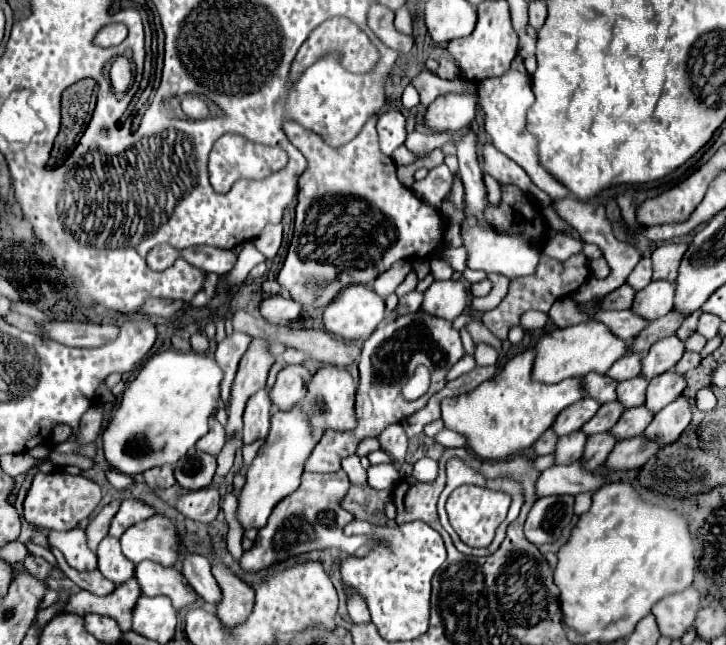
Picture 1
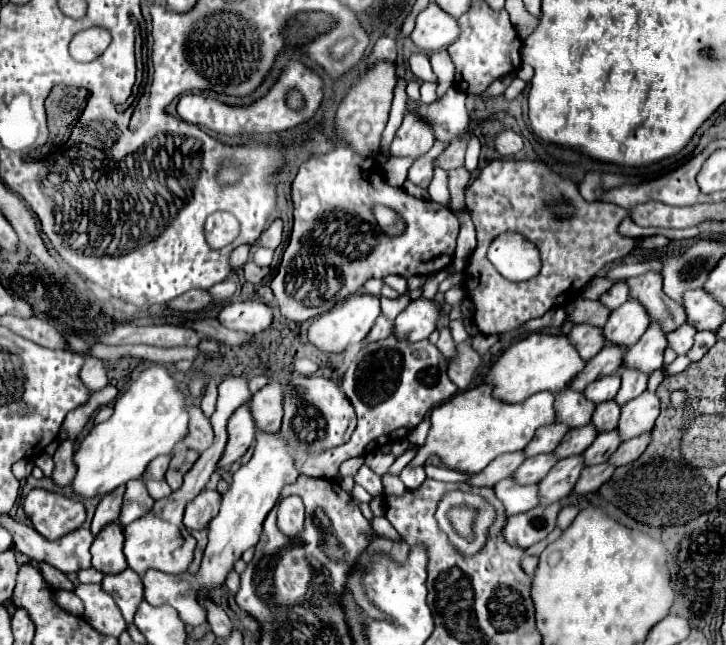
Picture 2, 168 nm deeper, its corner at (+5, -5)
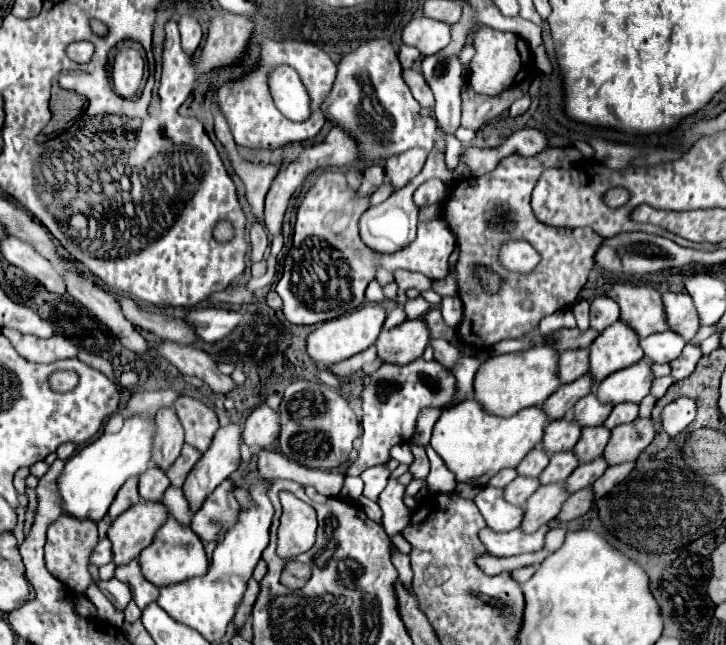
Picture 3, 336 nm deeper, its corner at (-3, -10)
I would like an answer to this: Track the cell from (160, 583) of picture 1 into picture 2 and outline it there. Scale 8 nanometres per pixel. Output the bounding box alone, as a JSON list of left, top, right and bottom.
[142,431,298,627]

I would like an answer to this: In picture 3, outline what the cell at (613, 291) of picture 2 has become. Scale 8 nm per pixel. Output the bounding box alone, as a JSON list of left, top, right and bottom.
[590,296,620,332]

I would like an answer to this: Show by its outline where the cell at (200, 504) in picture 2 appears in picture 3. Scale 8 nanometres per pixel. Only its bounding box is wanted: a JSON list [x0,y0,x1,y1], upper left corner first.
[192,480,240,542]

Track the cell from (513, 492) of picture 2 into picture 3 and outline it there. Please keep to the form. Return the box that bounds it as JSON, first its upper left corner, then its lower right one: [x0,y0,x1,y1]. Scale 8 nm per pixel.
[474,488,524,532]

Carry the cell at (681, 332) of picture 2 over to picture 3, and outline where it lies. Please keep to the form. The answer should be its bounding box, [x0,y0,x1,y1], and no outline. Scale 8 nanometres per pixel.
[640,332,686,362]

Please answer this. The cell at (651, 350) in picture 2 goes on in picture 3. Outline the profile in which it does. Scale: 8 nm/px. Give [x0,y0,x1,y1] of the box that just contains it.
[596,358,654,404]

